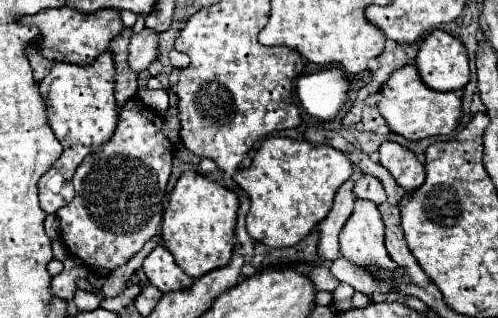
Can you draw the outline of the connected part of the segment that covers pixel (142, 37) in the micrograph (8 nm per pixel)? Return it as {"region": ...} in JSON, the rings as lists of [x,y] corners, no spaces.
{"region":[[[144,29],[142,33],[132,35],[128,45],[128,65],[134,73],[148,69],[148,65],[156,59],[158,37],[160,35],[156,35],[152,29]]]}

